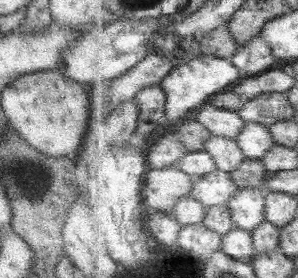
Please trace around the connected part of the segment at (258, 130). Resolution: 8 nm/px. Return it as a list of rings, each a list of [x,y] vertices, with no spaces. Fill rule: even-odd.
[[[247,122],[247,128],[237,141],[243,153],[257,160],[263,160],[278,145],[270,127],[257,122]]]

